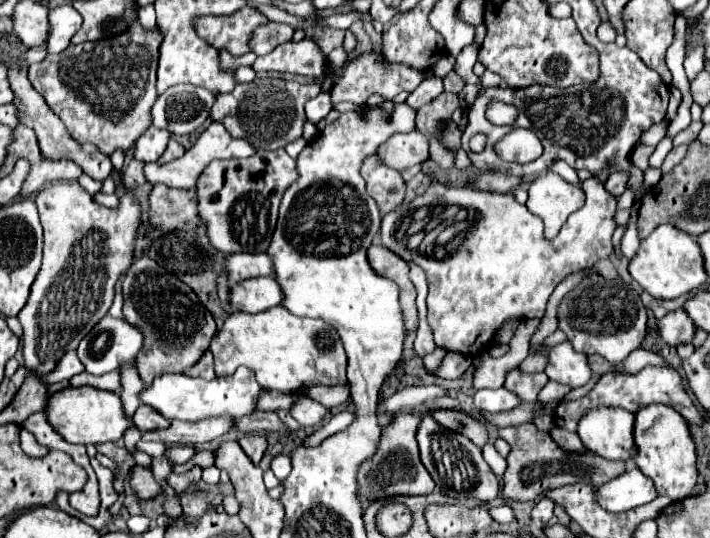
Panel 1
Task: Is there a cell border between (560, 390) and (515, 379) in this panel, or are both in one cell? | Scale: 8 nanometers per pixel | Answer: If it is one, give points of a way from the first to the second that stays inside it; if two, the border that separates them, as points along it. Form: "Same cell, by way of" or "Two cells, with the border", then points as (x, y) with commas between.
Two cells, with the border (537, 400), (540, 391), (548, 384), (549, 380)

